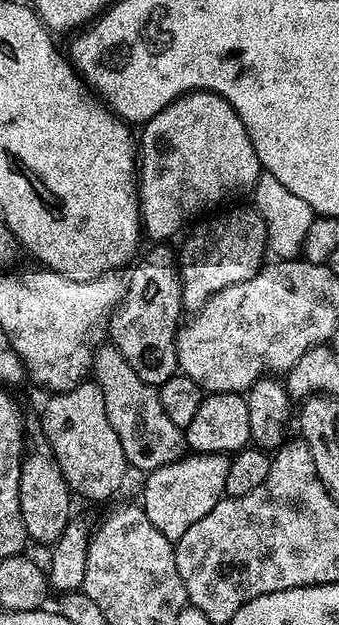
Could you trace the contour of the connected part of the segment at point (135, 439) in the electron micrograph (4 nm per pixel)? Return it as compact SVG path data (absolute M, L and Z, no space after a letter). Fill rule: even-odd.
M123 360L122 370L102 370L102 378L97 383L104 392L108 420L112 428L116 428L120 448L124 448L126 461L133 469L135 466L141 472L149 472L164 464L172 464L187 453L183 427L168 420L164 408L160 408L157 389L140 380L140 376L128 368L128 360Z

